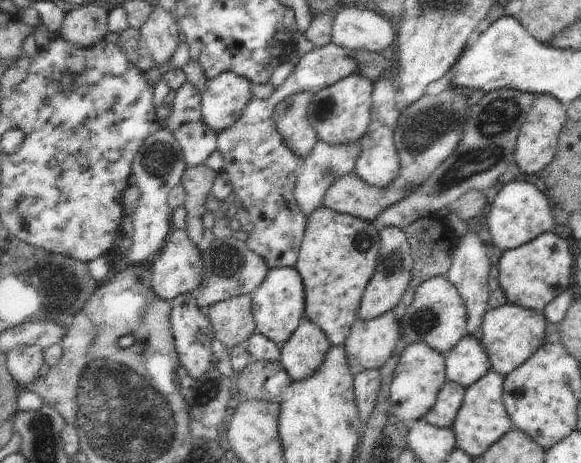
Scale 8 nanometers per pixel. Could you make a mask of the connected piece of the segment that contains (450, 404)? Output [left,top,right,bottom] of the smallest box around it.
[425,380,465,428]

